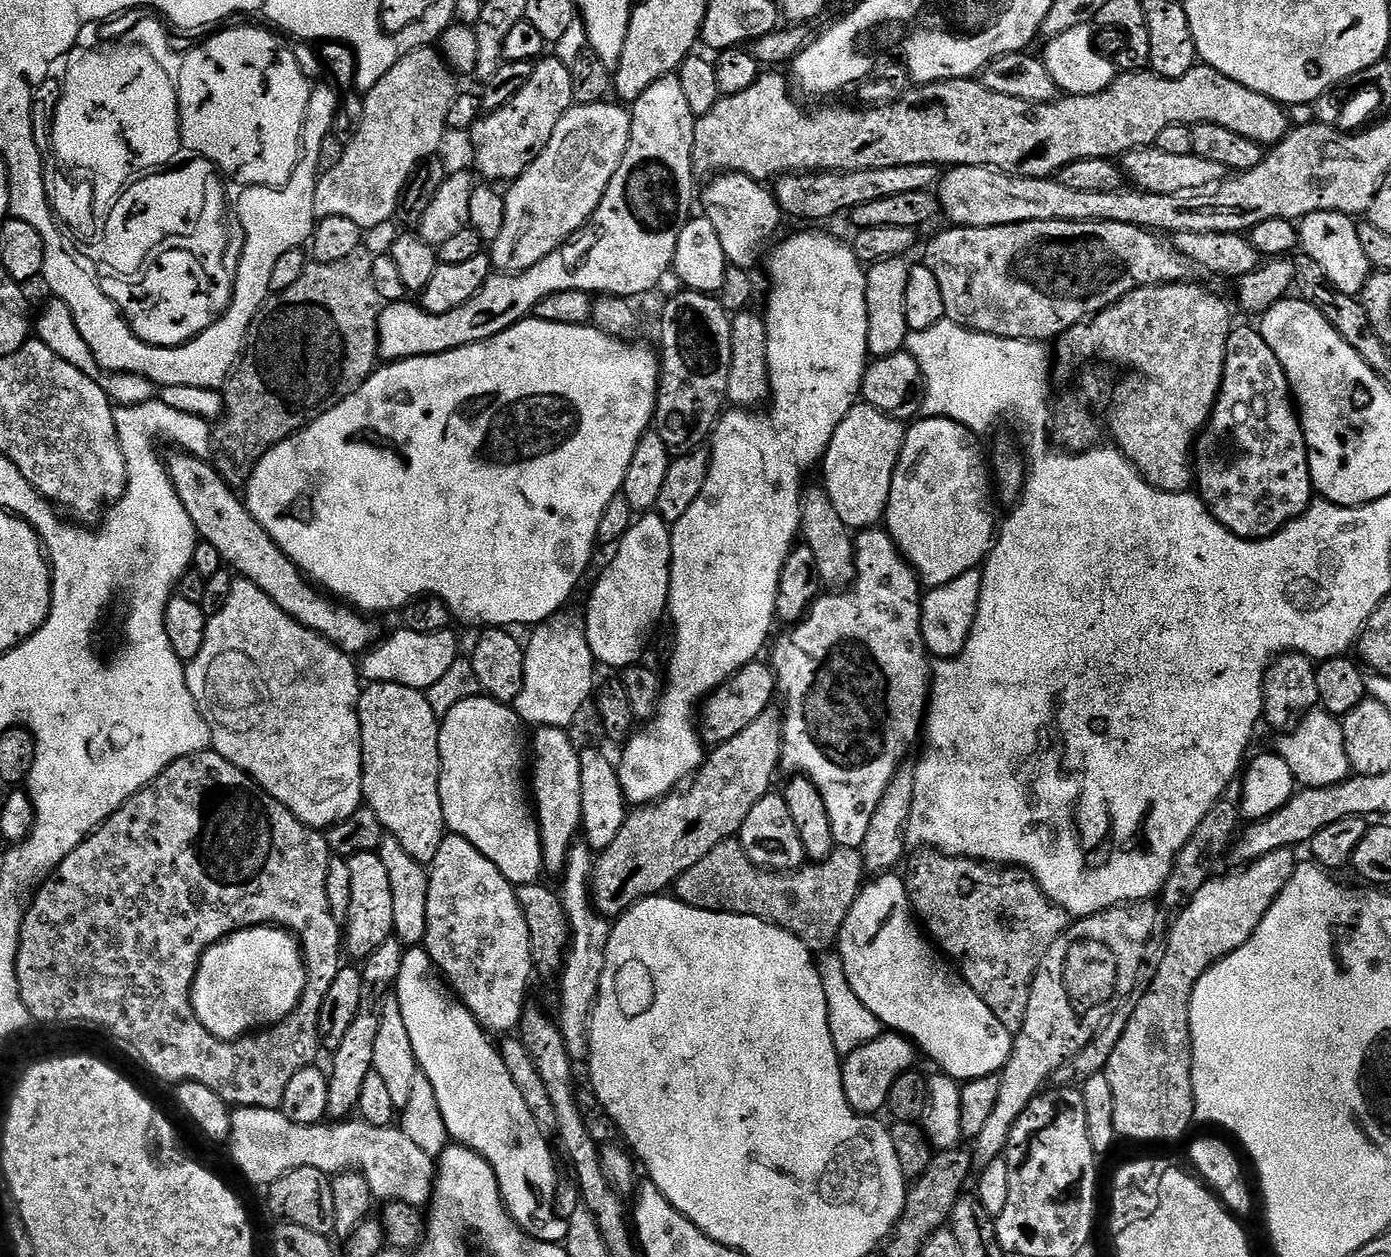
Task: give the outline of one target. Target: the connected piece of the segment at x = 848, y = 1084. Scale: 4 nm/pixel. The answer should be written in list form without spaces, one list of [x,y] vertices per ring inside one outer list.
[[[885,1031],[878,1038],[858,1046],[848,1056],[843,1057],[840,1069],[842,1070],[842,1086],[846,1090],[846,1102],[861,1116],[876,1116],[885,1111],[890,1094],[890,1086],[898,1082],[904,1072],[913,1071],[912,1064],[918,1057],[918,1049],[906,1036],[898,1032]]]

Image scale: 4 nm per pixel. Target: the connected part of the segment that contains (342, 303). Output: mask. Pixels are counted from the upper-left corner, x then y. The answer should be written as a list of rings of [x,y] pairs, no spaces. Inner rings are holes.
[[[360,247],[354,250],[354,254],[350,254],[350,258],[342,258],[342,262],[330,262],[329,264],[317,264],[308,262],[304,265],[304,273],[302,278],[298,278],[298,282],[294,282],[294,286],[290,286],[284,292],[275,293],[269,299],[268,303],[260,310],[259,316],[252,324],[252,329],[248,331],[248,339],[237,365],[232,369],[231,376],[228,377],[222,388],[224,397],[224,414],[222,419],[215,425],[214,431],[211,433],[212,446],[210,449],[211,463],[218,470],[218,474],[228,483],[229,488],[240,490],[247,485],[249,474],[254,470],[254,466],[263,458],[265,454],[274,446],[278,446],[283,440],[288,440],[295,436],[304,428],[315,422],[318,418],[322,418],[322,414],[326,414],[330,410],[334,410],[334,406],[338,406],[338,402],[342,402],[346,398],[350,398],[350,394],[354,394],[365,382],[369,376],[376,371],[378,361],[381,359],[380,339],[378,338],[378,322],[380,321],[380,313],[382,311],[382,301],[378,290],[374,290],[374,262],[372,261],[373,253],[367,252],[367,247]],[[292,348],[304,348],[300,352],[300,357],[296,357],[296,352]],[[320,348],[356,348],[356,356],[352,356],[343,364],[336,356],[331,356],[328,352],[323,352]]]

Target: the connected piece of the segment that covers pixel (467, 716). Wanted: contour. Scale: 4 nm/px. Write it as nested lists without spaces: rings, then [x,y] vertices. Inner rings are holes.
[[[481,694],[457,705],[448,713],[446,726],[440,730],[440,797],[447,823],[456,824],[455,831],[472,841],[474,847],[480,849],[483,856],[488,856],[516,886],[537,883],[543,877],[540,875],[546,872],[536,813],[530,807],[526,791],[526,736],[524,740],[520,728],[520,717],[507,703]]]

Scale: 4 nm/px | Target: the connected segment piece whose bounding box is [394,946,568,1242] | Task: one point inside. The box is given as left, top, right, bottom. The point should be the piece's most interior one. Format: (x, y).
(482, 1109)

